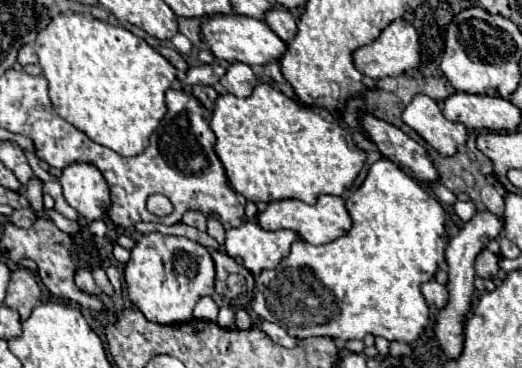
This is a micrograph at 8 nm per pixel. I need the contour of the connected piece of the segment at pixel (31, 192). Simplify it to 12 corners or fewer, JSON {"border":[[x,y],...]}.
{"border":[[38,177],[26,185],[26,197],[36,209],[38,217],[46,217],[40,211],[42,181]]}

